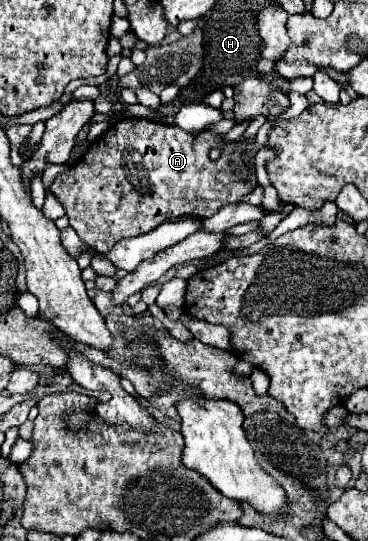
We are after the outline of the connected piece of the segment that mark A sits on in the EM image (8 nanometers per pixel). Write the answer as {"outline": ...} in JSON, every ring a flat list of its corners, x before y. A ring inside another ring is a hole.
{"outline":[[127,117,111,125,97,141,91,143,87,153,73,163,73,167,65,169,61,175,55,177,51,191,61,201,67,211,69,225,77,231,77,235,99,253,107,253,113,245,121,239,137,237,149,233,157,225,165,221,173,221,187,215,197,217,211,217,223,205,239,203,249,195,259,183,255,175,255,165,251,159,255,137,245,141,243,149,243,165,233,171,231,169,231,153,237,151,237,141,225,141,223,133,201,131,201,133,187,133,177,125,165,125,153,119,143,117],[211,147,221,149,219,161,209,159],[243,173,249,173,249,179,243,179]]}

